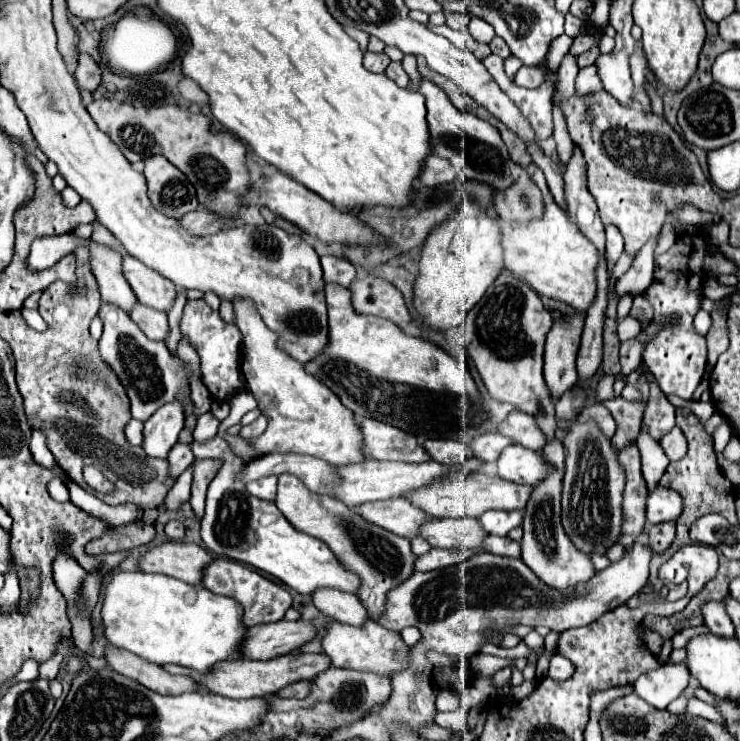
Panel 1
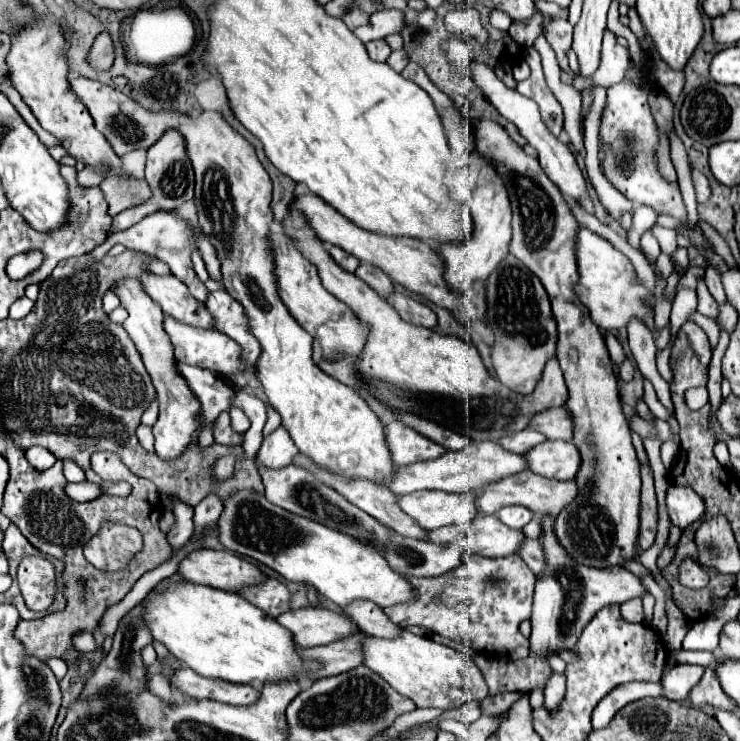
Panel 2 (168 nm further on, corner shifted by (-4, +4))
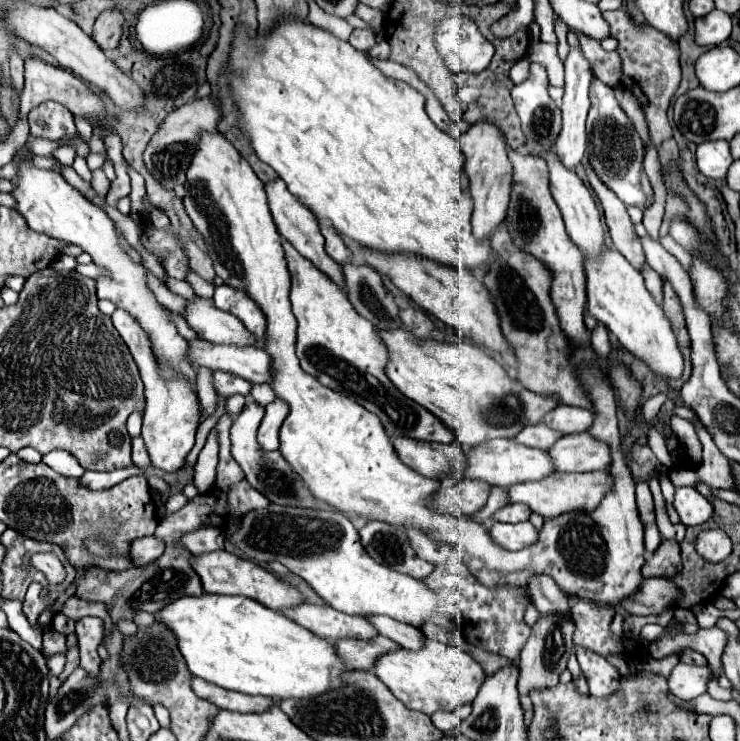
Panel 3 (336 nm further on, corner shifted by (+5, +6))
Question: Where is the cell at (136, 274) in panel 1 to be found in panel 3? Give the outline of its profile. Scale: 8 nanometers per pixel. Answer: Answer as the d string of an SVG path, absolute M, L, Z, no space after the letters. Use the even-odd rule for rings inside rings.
M188 299L184 307L184 319L200 339L206 339L210 343L252 345L250 335L246 335L242 323L238 323L238 319L232 315L226 315L226 311L216 309L210 299Z

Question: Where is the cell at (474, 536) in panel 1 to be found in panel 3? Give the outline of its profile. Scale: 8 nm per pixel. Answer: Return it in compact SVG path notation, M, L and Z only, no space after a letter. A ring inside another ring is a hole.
M530 521L524 523L488 523L488 535L490 539L500 545L506 551L520 551L524 547L530 547L530 543L534 543L534 539L538 539L538 531L532 527Z

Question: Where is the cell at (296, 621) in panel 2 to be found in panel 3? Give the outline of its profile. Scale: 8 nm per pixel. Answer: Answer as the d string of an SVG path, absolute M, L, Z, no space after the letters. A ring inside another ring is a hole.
M302 603L296 607L288 607L286 611L280 611L280 613L284 617L292 619L294 623L302 625L304 629L312 631L314 635L328 639L328 641L336 641L336 639L344 639L344 637L372 639L374 635L378 635L364 617L340 613L340 611L332 609L330 605Z

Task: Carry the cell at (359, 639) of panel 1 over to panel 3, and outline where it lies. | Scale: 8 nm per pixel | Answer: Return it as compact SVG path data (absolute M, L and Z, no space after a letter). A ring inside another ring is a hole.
M424 639L418 651L400 647L398 651L380 655L374 663L374 673L406 707L426 715L432 715L438 709L454 711L456 707L474 701L484 683L482 667L468 653L430 639Z

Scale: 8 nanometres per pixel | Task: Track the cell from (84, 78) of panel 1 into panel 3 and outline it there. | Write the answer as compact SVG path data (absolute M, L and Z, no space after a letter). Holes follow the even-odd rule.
M110 9L104 11L96 23L94 23L94 31L92 31L92 39L98 43L98 47L102 51L110 51L118 45L118 39L122 35L122 23L124 17L118 9Z

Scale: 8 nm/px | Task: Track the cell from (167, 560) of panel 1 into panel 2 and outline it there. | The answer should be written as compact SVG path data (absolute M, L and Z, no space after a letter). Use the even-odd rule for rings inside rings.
M197 549L189 553L181 561L179 573L191 583L235 593L239 589L267 581L267 575L247 559L215 549Z

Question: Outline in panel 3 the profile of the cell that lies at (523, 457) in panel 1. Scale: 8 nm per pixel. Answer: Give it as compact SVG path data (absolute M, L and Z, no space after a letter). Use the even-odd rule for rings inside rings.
M588 433L564 435L546 453L560 473L598 471L610 465L610 449L596 439L590 439Z

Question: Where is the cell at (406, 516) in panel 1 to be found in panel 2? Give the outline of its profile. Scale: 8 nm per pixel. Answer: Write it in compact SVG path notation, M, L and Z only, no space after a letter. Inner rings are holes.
M475 489L467 493L445 491L415 491L401 495L399 507L411 515L423 529L433 531L443 525L471 523L477 515Z

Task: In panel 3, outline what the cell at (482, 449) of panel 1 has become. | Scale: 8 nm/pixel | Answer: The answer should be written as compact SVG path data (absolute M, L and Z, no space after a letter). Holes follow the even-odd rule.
M544 423L538 425L528 425L524 427L514 439L522 445L530 445L530 447L538 447L538 449L546 449L550 447L556 439L560 439L562 433L552 431L550 427L544 427Z

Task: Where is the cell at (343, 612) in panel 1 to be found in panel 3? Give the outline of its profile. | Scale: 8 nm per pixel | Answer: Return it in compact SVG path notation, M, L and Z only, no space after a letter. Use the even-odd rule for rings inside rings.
M366 615L366 619L374 625L374 629L396 641L400 647L406 647L406 649L418 649L422 645L422 631L412 627L412 625L406 625L406 623L400 623L400 621L394 621L390 617L382 617L382 615Z

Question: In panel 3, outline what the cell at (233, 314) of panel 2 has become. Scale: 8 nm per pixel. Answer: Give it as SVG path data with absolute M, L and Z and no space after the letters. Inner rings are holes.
M220 285L220 287L216 287L212 301L218 309L238 317L244 323L244 327L252 333L254 339L264 339L266 319L264 319L262 311L258 311L258 305L252 303L252 299L246 299L246 295L242 295L242 291Z

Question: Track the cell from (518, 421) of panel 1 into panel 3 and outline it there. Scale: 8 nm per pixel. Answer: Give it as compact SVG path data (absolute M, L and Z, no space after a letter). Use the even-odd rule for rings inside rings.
M558 405L550 413L544 415L542 423L546 423L550 429L556 429L564 435L568 433L582 433L592 423L592 411L572 405Z

